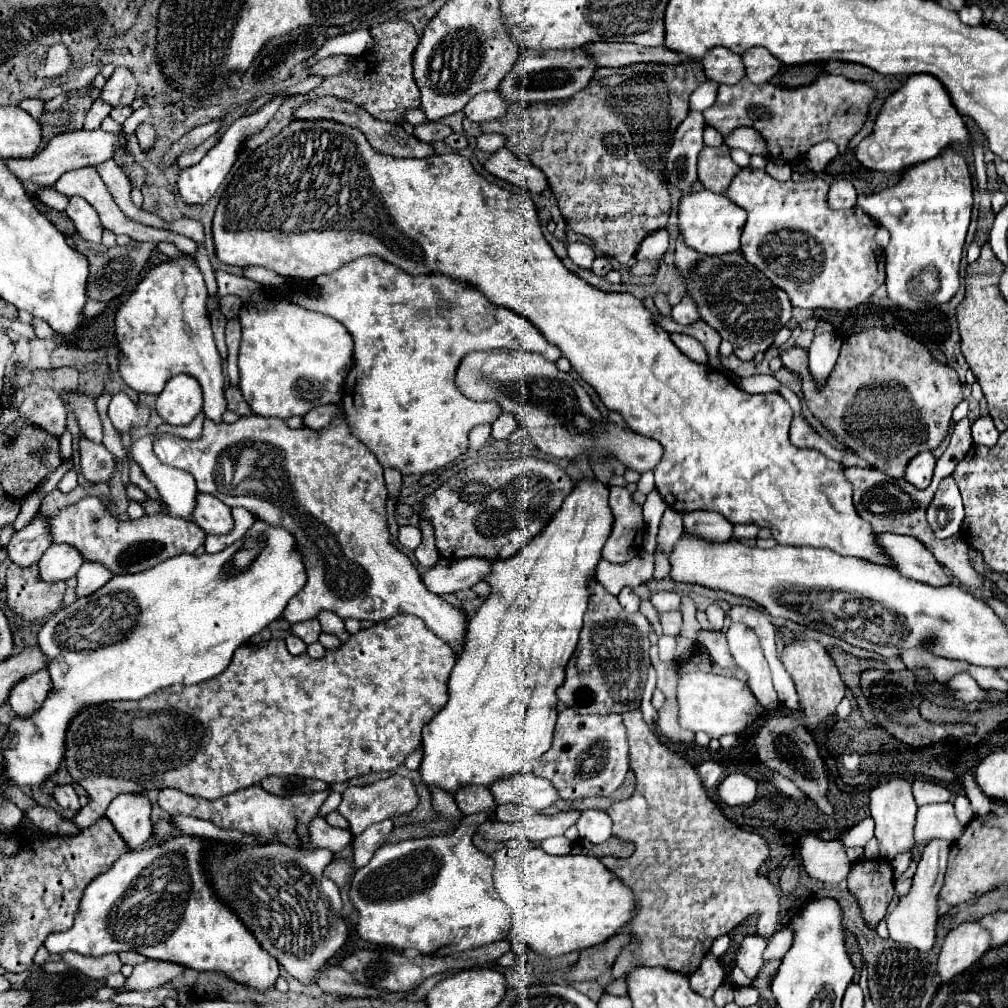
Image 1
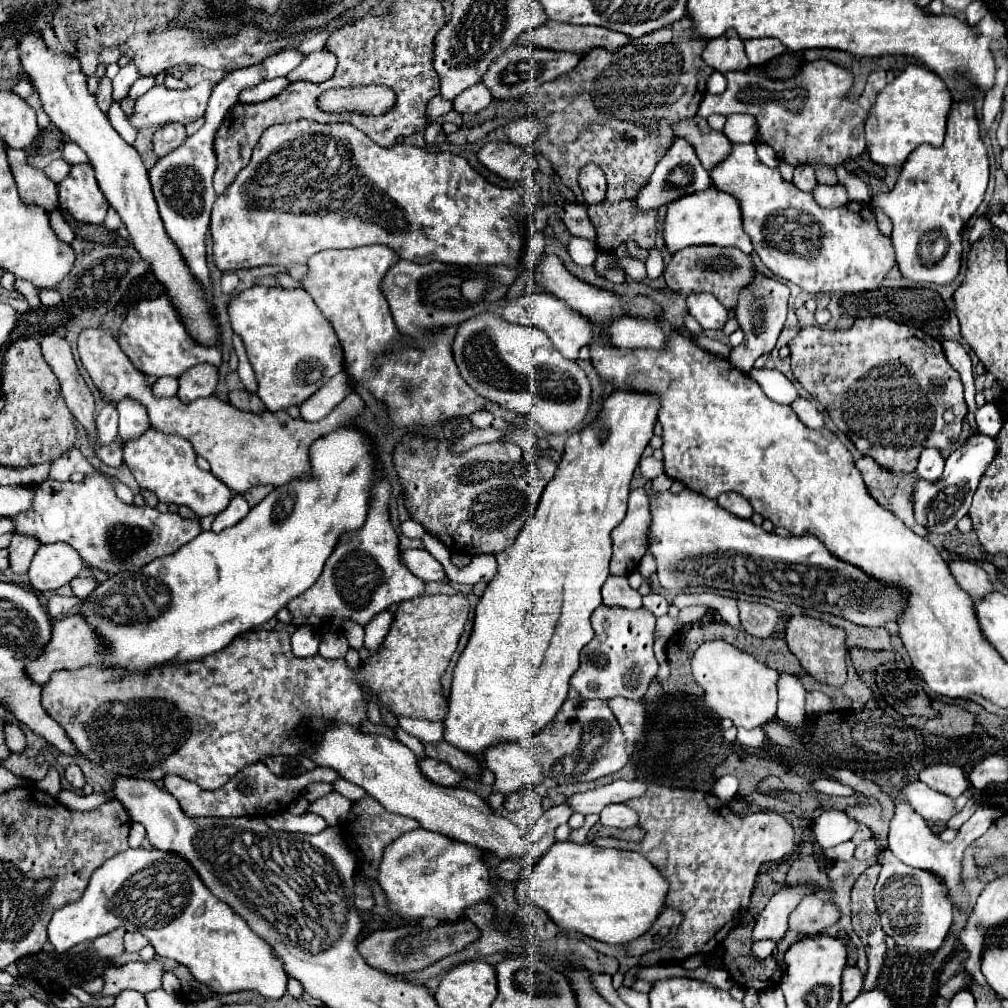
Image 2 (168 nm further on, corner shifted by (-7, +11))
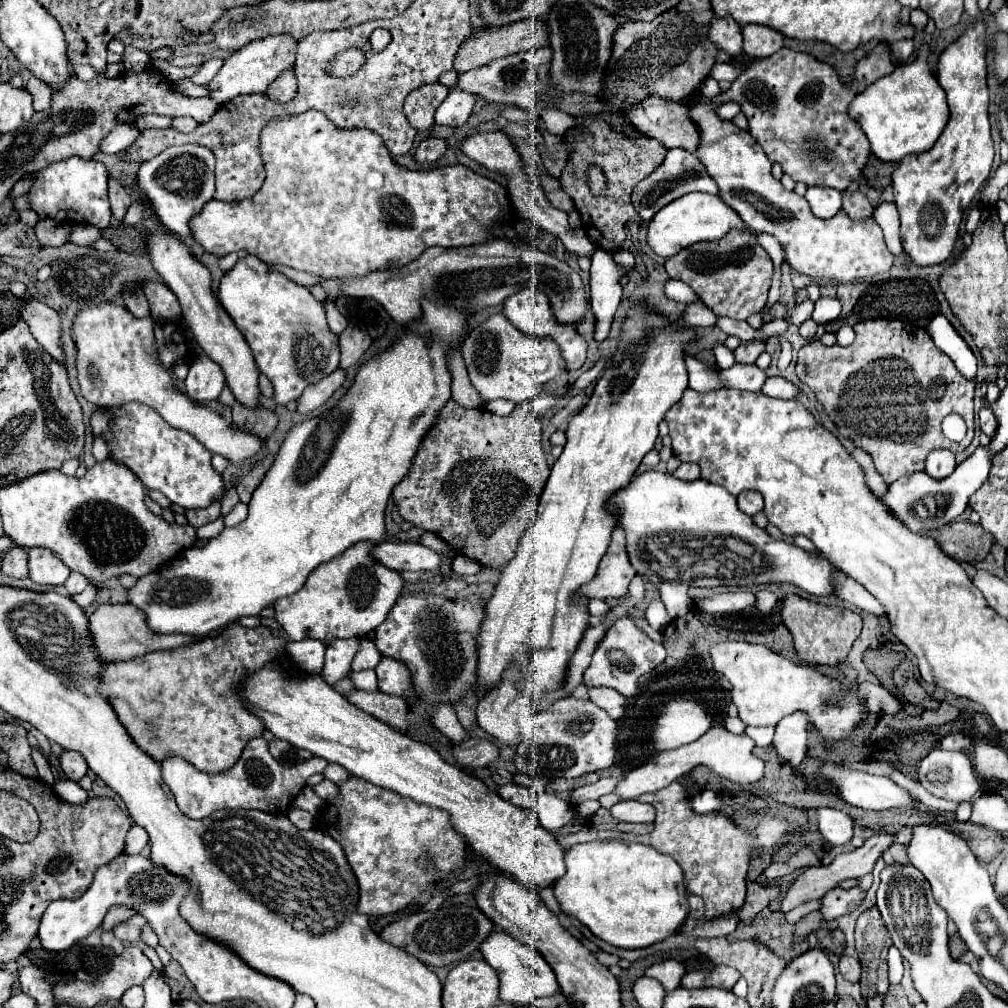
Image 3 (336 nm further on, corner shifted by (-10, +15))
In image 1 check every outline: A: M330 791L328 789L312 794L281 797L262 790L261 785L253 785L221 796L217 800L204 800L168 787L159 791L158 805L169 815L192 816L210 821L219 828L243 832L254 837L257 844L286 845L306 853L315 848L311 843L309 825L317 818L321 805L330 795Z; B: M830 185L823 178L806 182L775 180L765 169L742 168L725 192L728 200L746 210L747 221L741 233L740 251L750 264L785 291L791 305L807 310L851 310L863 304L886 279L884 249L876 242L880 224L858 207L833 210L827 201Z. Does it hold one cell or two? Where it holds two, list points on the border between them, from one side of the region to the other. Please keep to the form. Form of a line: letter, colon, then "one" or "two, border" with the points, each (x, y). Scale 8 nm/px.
A: one
B: one

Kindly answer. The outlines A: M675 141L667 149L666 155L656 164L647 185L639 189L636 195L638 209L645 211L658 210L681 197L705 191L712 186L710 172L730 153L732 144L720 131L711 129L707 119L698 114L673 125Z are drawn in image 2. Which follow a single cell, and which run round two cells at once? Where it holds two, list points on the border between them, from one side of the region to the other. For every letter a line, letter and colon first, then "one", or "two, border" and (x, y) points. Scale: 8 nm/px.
A: two, border (675, 138), (684, 138), (692, 146), (701, 165), (708, 172)

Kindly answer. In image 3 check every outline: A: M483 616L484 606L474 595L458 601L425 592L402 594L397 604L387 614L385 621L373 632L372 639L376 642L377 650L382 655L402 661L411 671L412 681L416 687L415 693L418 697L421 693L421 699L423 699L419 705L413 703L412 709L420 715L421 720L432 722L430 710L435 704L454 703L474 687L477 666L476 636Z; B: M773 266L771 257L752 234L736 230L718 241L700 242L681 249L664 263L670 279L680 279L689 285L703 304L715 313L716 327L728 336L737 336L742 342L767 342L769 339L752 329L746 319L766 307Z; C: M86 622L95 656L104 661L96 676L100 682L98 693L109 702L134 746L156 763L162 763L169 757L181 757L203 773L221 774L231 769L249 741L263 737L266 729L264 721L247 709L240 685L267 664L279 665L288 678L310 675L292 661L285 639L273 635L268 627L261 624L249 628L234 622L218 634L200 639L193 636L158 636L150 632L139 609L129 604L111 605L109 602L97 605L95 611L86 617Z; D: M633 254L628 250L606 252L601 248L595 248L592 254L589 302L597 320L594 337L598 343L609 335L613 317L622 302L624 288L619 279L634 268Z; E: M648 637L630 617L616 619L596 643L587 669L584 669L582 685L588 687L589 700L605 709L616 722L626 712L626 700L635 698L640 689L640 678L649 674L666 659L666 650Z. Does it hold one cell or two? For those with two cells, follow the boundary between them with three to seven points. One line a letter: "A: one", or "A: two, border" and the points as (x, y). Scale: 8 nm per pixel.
A: one
B: two, border (716, 315), (731, 317), (745, 320)
C: two, border (198, 639), (187, 644), (178, 645), (175, 648), (155, 650), (125, 660), (104, 662)
D: two, border (612, 252), (612, 257), (629, 270)
E: two, border (588, 689), (601, 686), (614, 688), (626, 699)

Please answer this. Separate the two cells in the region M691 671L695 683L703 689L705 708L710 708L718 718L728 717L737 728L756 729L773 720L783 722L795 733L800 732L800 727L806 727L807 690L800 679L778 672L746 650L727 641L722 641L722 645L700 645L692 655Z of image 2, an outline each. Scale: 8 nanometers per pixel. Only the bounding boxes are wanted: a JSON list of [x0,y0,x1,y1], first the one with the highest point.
[[691,641,780,730],[777,672,808,732]]

